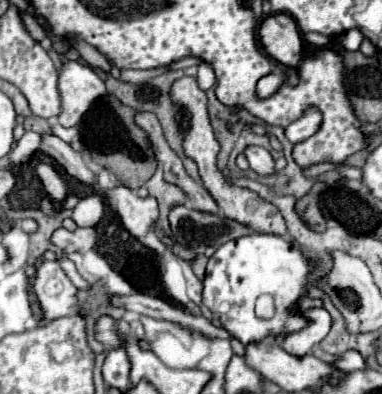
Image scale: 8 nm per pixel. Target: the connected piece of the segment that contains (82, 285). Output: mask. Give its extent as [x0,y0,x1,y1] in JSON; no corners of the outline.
[60,256,90,290]

